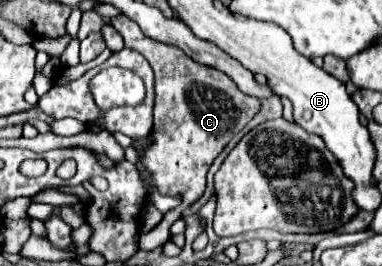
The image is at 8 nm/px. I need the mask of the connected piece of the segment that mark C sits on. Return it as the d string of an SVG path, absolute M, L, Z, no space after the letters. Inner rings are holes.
M126 16L110 18L110 22L122 34L124 46L140 52L154 70L156 104L154 128L150 134L152 146L144 152L142 164L150 172L150 182L160 194L182 194L180 206L167 212L154 230L140 236L140 248L154 250L170 240L170 224L202 196L210 164L232 140L232 136L238 134L248 120L252 120L260 108L260 102L246 96L224 72L218 72L216 68L202 68L202 64L194 64L194 60L190 60L190 56L186 56L180 48L144 36L138 24Z

